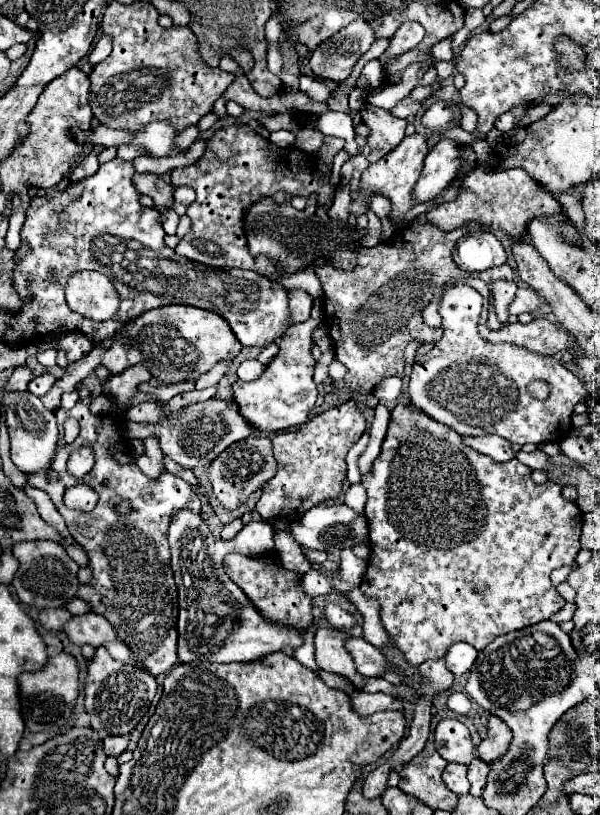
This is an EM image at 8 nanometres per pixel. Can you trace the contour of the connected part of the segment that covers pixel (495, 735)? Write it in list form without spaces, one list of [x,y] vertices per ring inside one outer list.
[[[489,716],[489,734],[477,746],[479,758],[485,764],[493,764],[495,760],[499,760],[499,756],[503,756],[503,752],[507,752],[509,744],[511,744],[511,730],[499,718]]]

